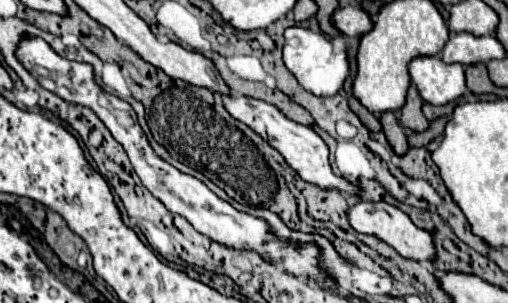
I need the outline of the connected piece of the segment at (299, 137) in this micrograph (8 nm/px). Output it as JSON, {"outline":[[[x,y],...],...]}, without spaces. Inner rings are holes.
{"outline":[[[222,96],[226,110],[240,122],[248,124],[254,132],[258,132],[272,148],[276,148],[286,162],[290,162],[290,166],[298,172],[298,176],[310,184],[316,184],[324,190],[340,190],[344,196],[352,198],[354,202],[360,202],[360,188],[350,184],[346,178],[338,176],[332,172],[330,168],[330,160],[328,160],[328,146],[324,144],[324,140],[310,128],[310,126],[302,126],[296,124],[292,120],[288,120],[276,106],[266,104],[262,100],[254,100],[254,98],[234,98],[234,96]]]}

